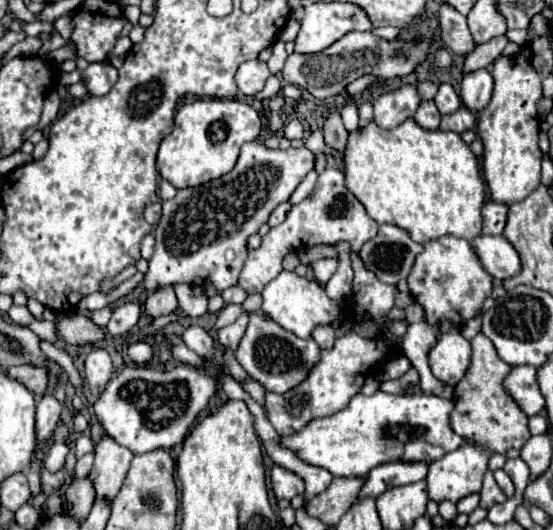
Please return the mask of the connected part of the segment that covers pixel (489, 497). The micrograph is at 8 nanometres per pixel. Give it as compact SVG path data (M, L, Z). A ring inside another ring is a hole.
M487 471L485 473L485 479L483 479L483 489L481 489L481 507L483 509L491 509L493 505L497 505L497 503L503 503L507 497L503 495L503 491L499 489L499 485L497 485L497 481L495 481L495 477L493 477L493 473L491 471Z

